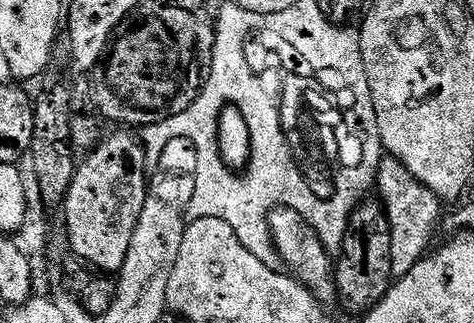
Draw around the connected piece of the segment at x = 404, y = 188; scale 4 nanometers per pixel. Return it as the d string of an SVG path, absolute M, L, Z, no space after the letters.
M384 158L379 165L377 191L383 194L381 205L391 222L391 273L398 277L409 273L432 246L435 226L439 223L441 201L423 185L399 159Z

